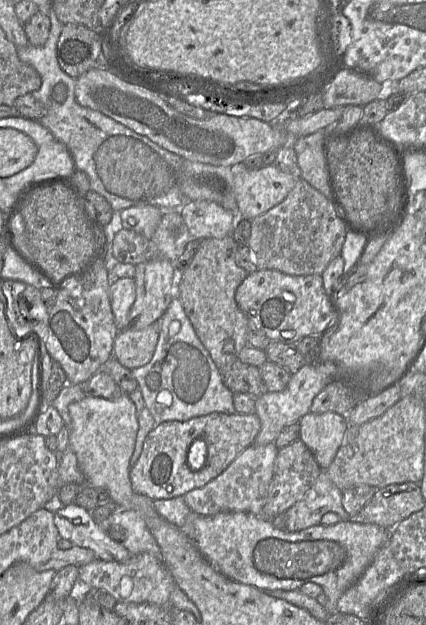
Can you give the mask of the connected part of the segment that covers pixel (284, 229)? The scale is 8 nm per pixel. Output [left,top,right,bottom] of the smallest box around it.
[248,178,347,275]

